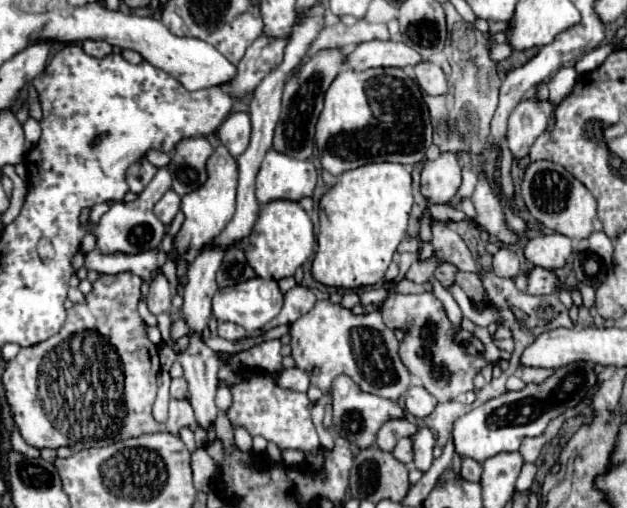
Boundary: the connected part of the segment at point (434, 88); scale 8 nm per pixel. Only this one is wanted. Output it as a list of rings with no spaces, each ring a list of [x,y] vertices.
[[[421,61],[419,65],[415,65],[415,79],[419,87],[429,95],[443,95],[447,91],[445,73],[431,61]]]

